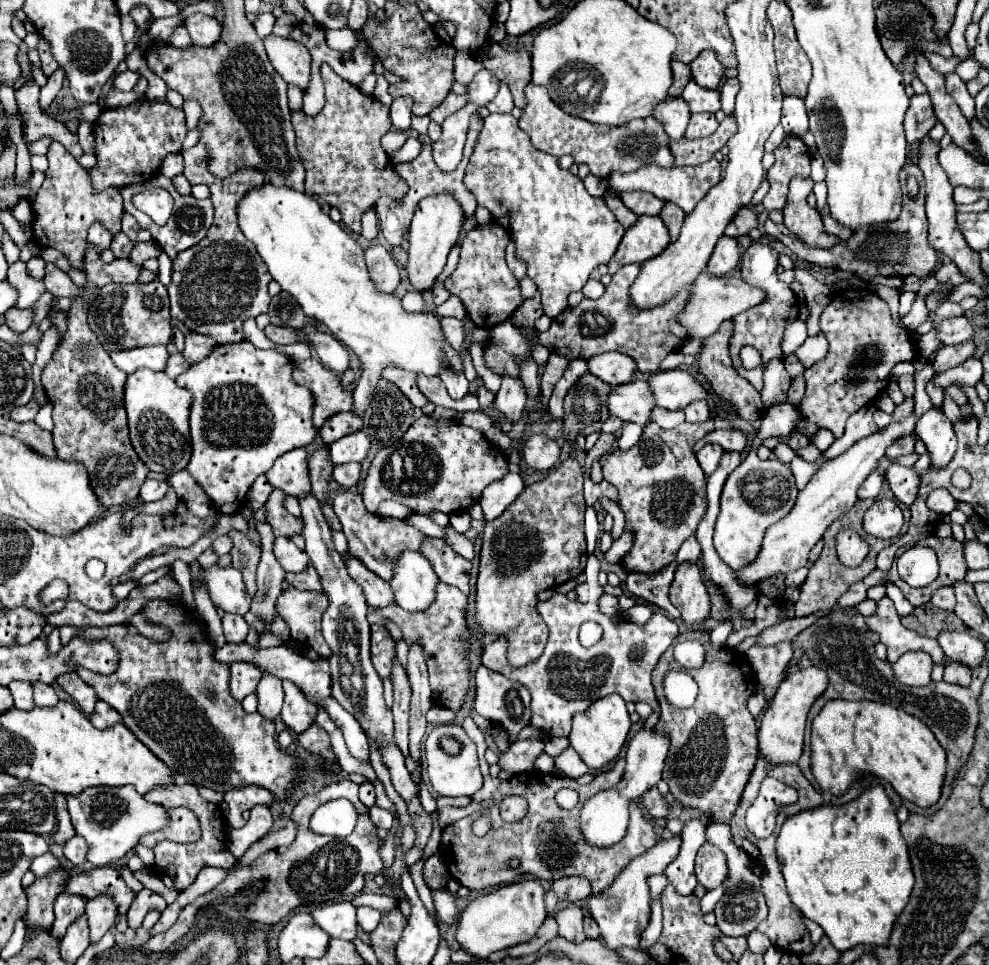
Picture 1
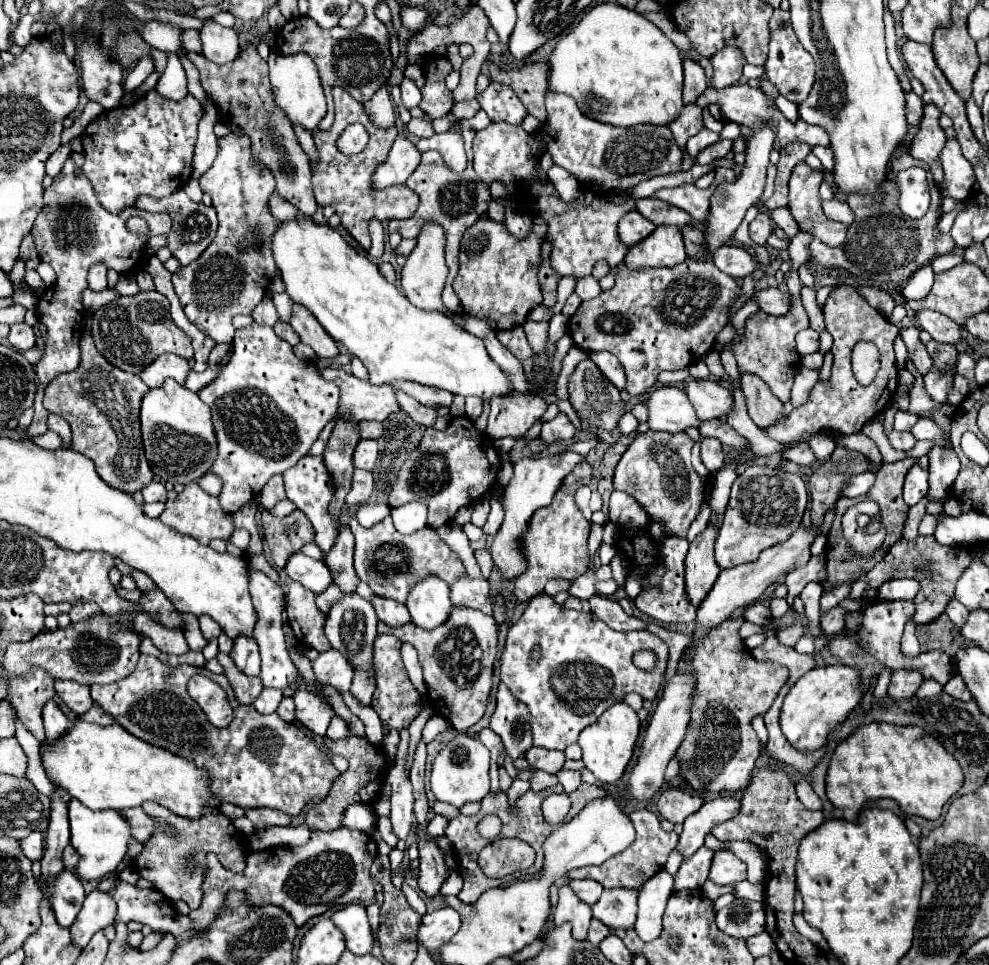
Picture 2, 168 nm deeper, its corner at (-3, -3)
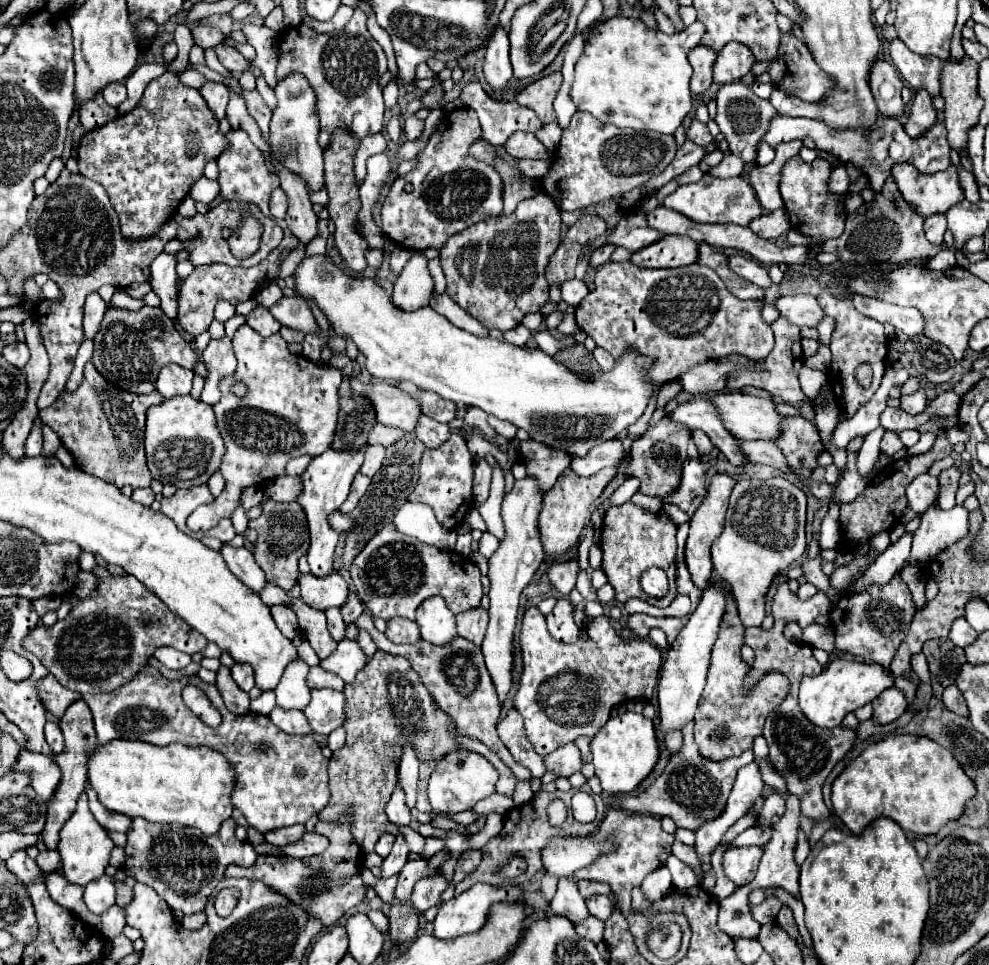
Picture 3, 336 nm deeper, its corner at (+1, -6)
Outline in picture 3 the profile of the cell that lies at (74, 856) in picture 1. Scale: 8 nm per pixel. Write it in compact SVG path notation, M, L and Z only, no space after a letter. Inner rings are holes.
M43 850L43 852L35 858L35 862L37 862L37 866L39 866L43 872L51 874L51 872L57 872L57 870L59 870L61 858L59 858L59 852L57 852L57 850Z

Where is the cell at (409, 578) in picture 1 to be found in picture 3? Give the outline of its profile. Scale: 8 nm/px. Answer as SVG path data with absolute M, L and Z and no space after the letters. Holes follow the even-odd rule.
M439 596L427 598L427 602L423 602L423 606L419 606L415 622L421 630L421 638L431 644L437 644L437 646L449 644L457 636L455 618L453 618L451 610L447 608L445 600Z

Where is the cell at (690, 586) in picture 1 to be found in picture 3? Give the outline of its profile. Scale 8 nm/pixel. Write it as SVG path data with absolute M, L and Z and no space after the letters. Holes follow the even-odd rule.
M715 474L711 484L709 484L709 490L707 490L707 496L703 500L703 504L695 510L691 522L689 522L689 538L687 538L687 544L685 544L685 562L687 562L687 568L689 568L689 574L691 574L691 580L695 582L695 586L699 590L705 590L709 584L711 584L711 578L713 578L713 564L711 564L711 544L715 542L715 538L723 532L723 522L725 522L725 510L727 510L727 502L729 502L729 494L735 486L735 480L729 478L727 474Z

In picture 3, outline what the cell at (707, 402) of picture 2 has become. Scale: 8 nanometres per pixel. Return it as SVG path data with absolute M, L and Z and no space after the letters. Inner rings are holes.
M719 392L709 398L723 426L737 440L771 440L779 434L779 414L771 400L757 396Z

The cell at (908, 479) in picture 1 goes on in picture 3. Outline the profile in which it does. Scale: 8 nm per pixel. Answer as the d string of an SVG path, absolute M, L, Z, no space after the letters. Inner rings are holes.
M919 474L909 486L907 486L907 500L909 508L917 514L923 514L927 506L935 500L939 494L939 480L929 474Z

